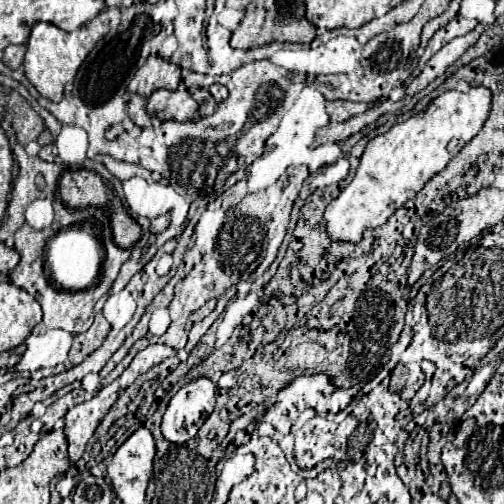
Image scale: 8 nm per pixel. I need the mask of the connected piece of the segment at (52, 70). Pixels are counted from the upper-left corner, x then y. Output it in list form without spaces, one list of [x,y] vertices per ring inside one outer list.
[[[106,9],[100,11],[92,21],[84,23],[82,27],[78,27],[72,33],[66,33],[52,23],[36,23],[32,27],[30,39],[26,43],[28,51],[26,51],[26,57],[24,57],[24,63],[22,63],[26,79],[36,87],[36,91],[42,97],[58,103],[64,97],[64,87],[74,81],[78,67],[82,65],[86,55],[92,51],[92,47],[98,43],[98,39],[104,37],[106,33],[108,33],[108,13],[106,13]]]

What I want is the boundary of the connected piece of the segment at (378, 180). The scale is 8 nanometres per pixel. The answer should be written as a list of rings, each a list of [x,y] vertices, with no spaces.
[[[484,85],[472,87],[468,93],[446,91],[430,101],[426,111],[396,123],[388,133],[372,139],[360,159],[352,183],[326,207],[324,219],[328,235],[334,241],[358,243],[366,229],[380,227],[388,217],[412,199],[448,161],[478,135],[484,127],[492,105],[492,91]]]

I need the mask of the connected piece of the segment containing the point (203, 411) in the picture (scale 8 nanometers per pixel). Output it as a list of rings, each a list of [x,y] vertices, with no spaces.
[[[200,377],[186,383],[168,403],[168,409],[162,417],[162,435],[170,443],[182,445],[192,439],[206,417],[214,411],[214,393],[216,385]]]

